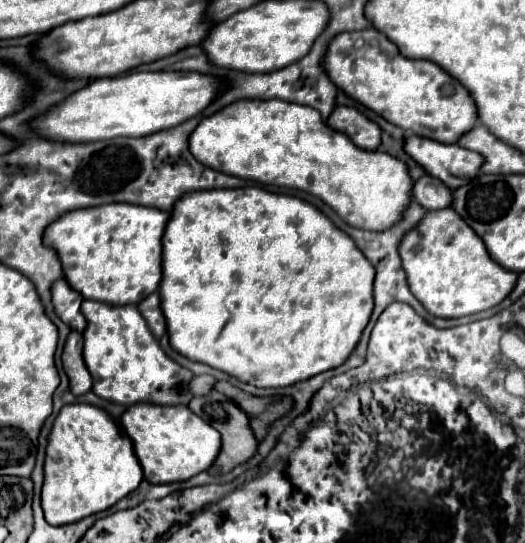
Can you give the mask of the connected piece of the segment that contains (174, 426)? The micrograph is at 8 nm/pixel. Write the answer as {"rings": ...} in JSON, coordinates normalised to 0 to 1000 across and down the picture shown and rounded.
{"rings":[[[263,742],[232,761],[229,779],[251,808],[259,842],[274,864],[274,882],[286,890],[354,886],[392,867],[419,831],[415,794],[396,786],[396,779],[358,750],[297,750],[293,742]]]}

